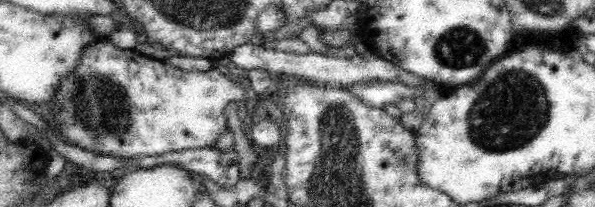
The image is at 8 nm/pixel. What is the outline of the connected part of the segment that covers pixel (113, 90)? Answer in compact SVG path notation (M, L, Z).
M106 39L84 49L77 67L66 74L61 83L62 89L57 89L49 104L50 123L54 123L54 127L73 145L100 155L127 159L156 157L192 147L214 147L218 136L227 128L226 105L244 99L241 85L214 69L186 72L135 49L120 49Z

